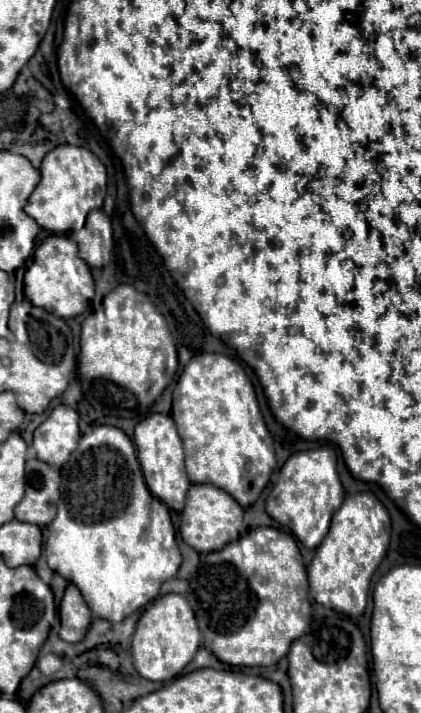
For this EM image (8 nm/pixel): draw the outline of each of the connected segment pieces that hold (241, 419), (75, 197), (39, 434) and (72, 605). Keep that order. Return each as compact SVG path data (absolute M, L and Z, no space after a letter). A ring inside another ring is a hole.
M204 352L194 356L174 388L172 418L186 454L190 482L208 482L224 488L246 508L256 502L276 468L272 436L258 408L256 392L242 366L226 354Z
M60 144L46 154L40 166L42 180L32 192L24 212L50 232L74 232L84 226L90 210L102 208L106 196L106 166L86 148Z
M66 404L56 406L34 432L34 450L40 460L60 468L76 450L80 440L78 412Z
M68 584L64 598L60 602L59 614L60 620L62 620L60 638L66 642L80 642L88 632L92 612L86 606L80 590L74 584Z

